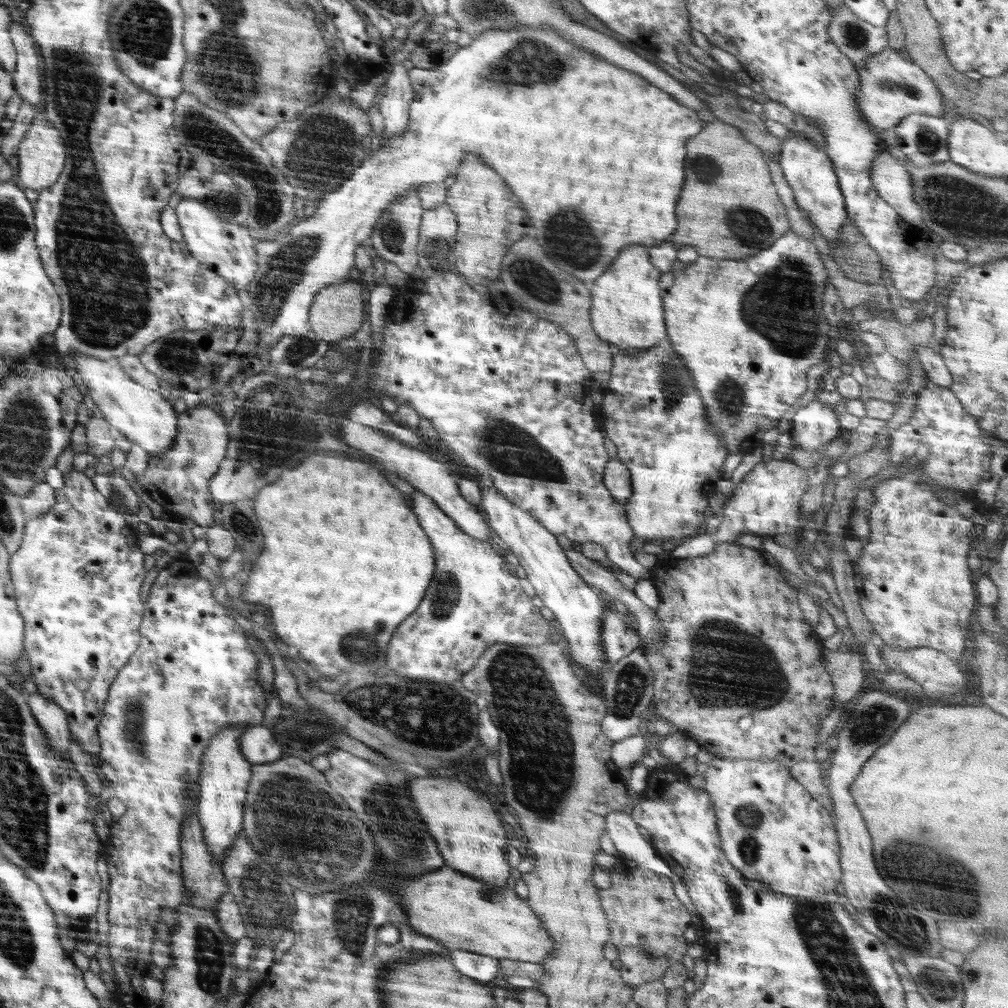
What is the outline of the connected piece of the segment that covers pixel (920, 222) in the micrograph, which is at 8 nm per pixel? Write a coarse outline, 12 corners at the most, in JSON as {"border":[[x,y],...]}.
{"border":[[888,150],[872,164],[878,196],[917,231],[925,229],[904,162]]}

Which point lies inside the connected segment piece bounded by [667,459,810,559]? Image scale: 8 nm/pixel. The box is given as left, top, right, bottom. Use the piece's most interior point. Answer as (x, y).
(767, 501)

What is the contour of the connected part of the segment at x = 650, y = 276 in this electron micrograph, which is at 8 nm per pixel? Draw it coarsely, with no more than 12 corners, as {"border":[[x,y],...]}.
{"border":[[624,248],[592,284],[596,335],[638,354],[667,338],[660,269]]}

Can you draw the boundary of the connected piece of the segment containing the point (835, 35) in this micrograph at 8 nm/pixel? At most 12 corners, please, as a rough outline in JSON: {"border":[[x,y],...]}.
{"border":[[844,2],[827,34],[856,70],[888,47],[885,28]]}

